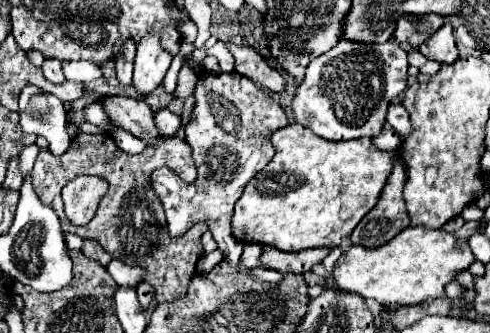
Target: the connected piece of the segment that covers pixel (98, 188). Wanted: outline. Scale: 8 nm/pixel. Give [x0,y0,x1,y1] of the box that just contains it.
[62,176,107,225]

